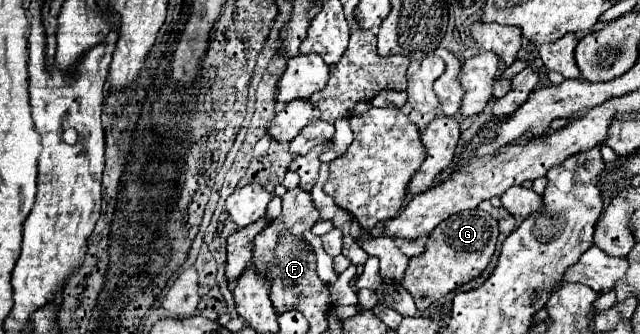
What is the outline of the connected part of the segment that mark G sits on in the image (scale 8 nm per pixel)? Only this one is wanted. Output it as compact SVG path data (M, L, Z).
M470 209L448 217L434 229L434 233L430 233L424 251L418 257L408 259L402 287L412 293L416 307L424 311L428 305L442 301L450 291L454 291L462 283L468 283L486 269L494 255L498 235L498 221L492 219L486 211Z

